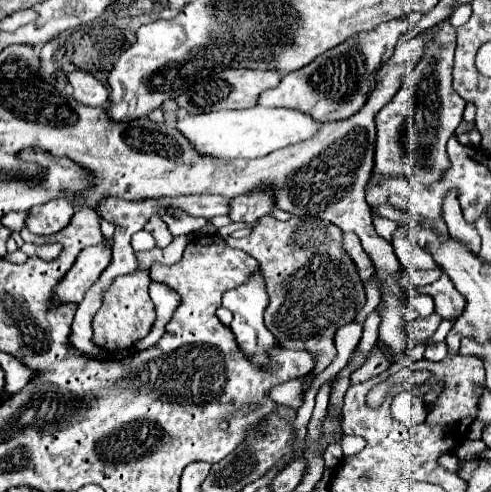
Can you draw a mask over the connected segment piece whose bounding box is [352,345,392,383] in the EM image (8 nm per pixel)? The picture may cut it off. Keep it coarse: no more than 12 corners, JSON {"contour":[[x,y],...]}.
{"contour":[[374,345],[372,355],[358,371],[352,383],[380,375],[390,367],[382,349]]}

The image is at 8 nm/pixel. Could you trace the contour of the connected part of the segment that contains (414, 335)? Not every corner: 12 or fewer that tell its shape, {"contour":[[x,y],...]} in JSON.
{"contour":[[418,317],[406,323],[411,339],[426,341],[436,333],[442,317]]}

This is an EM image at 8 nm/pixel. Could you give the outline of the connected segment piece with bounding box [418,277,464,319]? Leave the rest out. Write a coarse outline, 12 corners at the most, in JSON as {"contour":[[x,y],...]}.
{"contour":[[448,277],[424,287],[444,319],[458,317],[464,297]]}

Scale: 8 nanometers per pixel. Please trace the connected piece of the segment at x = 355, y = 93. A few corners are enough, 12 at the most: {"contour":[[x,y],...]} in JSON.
{"contour":[[402,17],[284,75],[258,105],[320,123],[364,105],[408,31]]}

